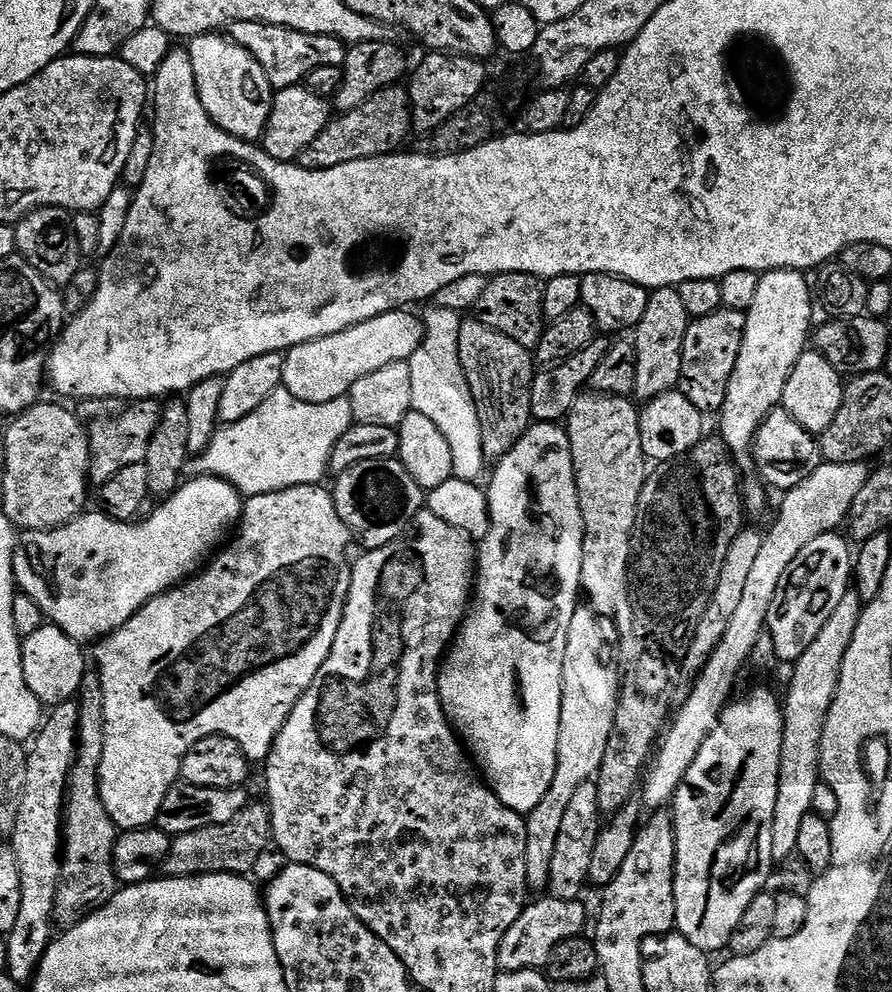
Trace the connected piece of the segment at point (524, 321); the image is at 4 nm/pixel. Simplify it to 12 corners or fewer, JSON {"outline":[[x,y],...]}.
{"outline":[[500,272],[475,319],[534,350],[546,327],[545,281]]}

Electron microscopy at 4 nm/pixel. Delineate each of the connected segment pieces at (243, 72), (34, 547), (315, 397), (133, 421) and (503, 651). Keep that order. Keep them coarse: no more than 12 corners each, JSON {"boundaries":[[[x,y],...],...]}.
{"boundaries":[[[224,34],[191,37],[198,98],[226,134],[256,142],[274,89]],[[230,482],[145,518],[24,532],[19,591],[76,641],[197,575],[239,525]],[[387,312],[288,349],[282,387],[325,404],[407,361],[424,322]],[[159,399],[91,421],[90,480],[143,464],[160,425]],[[533,423],[486,488],[440,701],[498,799],[554,782],[584,511]]]}

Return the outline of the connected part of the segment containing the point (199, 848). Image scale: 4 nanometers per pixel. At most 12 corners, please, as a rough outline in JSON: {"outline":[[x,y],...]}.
{"outline":[[272,812],[175,837],[169,876],[251,873],[270,848]]}

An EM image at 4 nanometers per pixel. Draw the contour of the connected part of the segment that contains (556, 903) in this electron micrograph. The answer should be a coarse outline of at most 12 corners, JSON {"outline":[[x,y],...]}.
{"outline":[[580,900],[525,904],[506,930],[505,972],[547,969],[556,947],[585,931]]}

